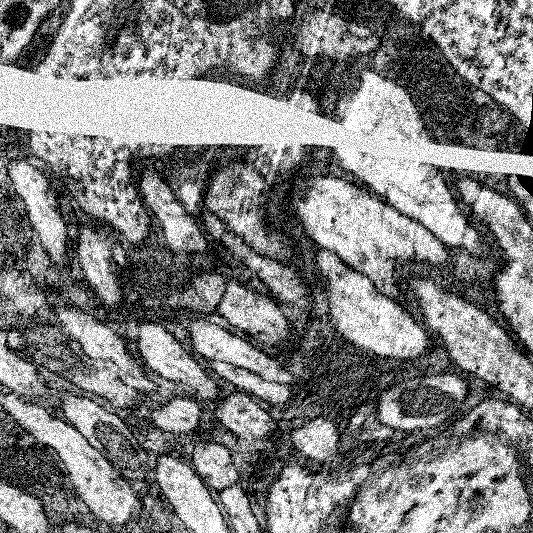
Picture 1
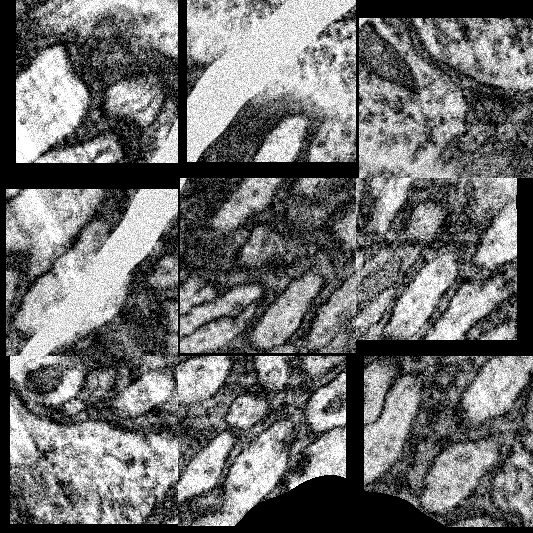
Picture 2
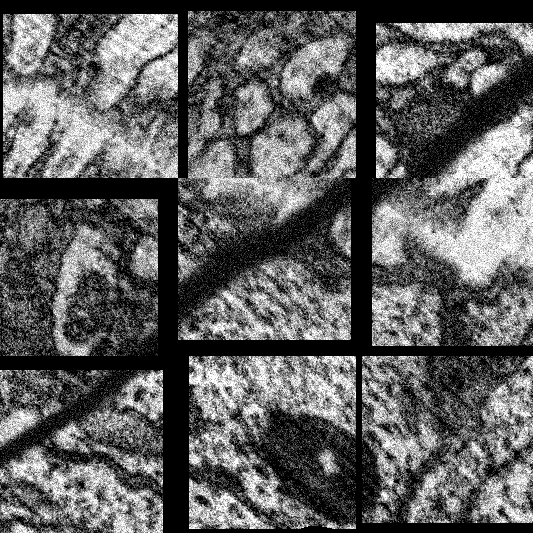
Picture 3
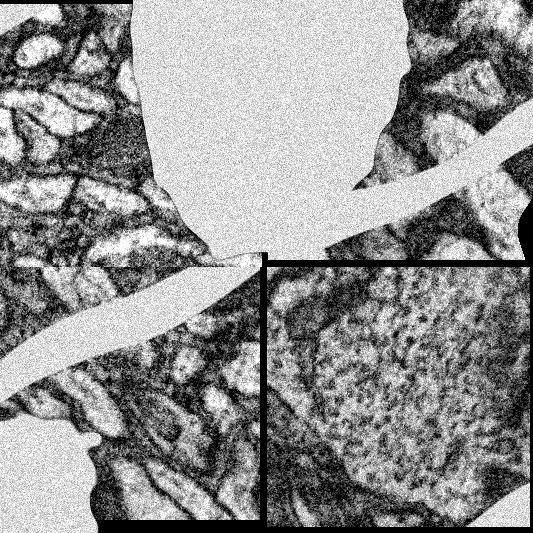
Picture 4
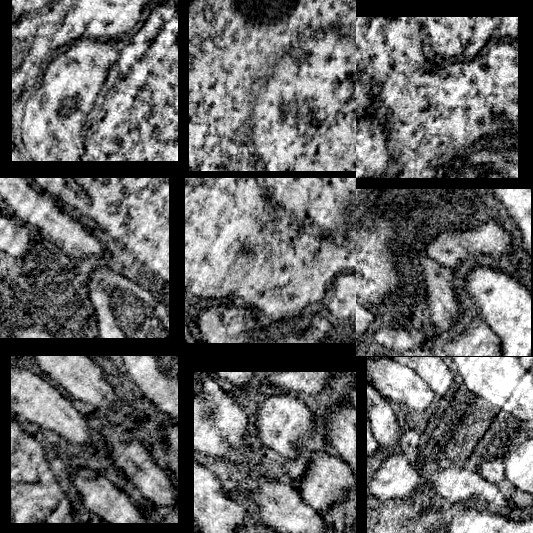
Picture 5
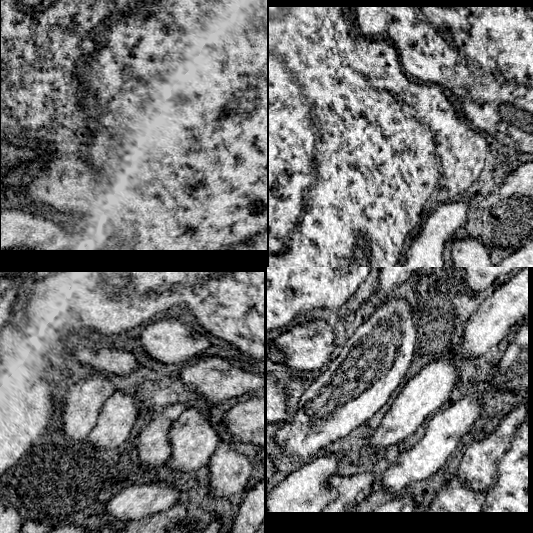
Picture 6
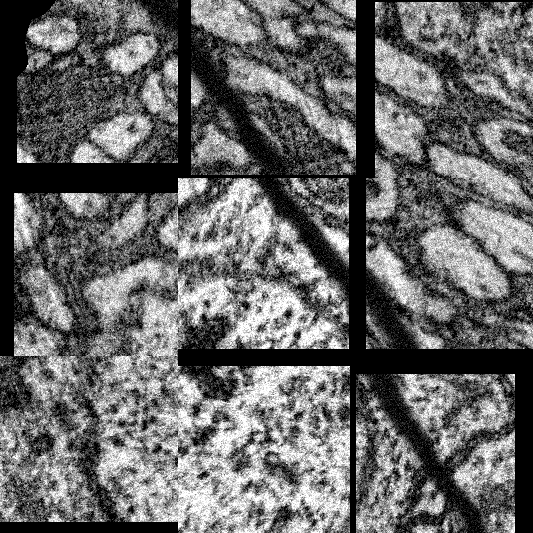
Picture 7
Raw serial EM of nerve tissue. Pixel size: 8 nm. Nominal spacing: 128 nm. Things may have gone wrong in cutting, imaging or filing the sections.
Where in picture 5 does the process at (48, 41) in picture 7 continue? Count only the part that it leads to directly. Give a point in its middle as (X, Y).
(458, 486)

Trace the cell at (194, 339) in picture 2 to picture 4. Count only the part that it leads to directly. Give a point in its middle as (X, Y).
(44, 148)

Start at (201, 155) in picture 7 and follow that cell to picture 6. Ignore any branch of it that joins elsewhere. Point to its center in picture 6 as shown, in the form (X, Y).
(216, 380)

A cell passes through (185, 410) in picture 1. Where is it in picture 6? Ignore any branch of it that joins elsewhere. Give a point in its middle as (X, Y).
(228, 471)

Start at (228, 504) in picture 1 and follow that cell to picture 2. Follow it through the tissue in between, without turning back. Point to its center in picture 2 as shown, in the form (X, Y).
(201, 475)

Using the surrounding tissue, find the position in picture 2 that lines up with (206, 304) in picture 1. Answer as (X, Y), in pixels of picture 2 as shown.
(276, 227)

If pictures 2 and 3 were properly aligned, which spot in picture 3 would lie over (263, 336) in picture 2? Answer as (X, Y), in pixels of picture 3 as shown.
(258, 163)

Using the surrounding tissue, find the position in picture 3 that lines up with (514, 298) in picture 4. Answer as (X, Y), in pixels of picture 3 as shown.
(325, 378)

